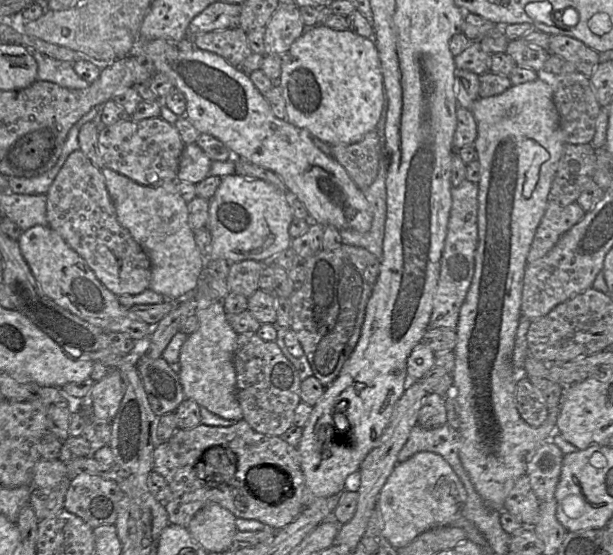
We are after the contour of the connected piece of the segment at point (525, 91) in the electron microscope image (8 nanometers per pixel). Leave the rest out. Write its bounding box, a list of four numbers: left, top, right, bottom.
[452,75,565,511]

